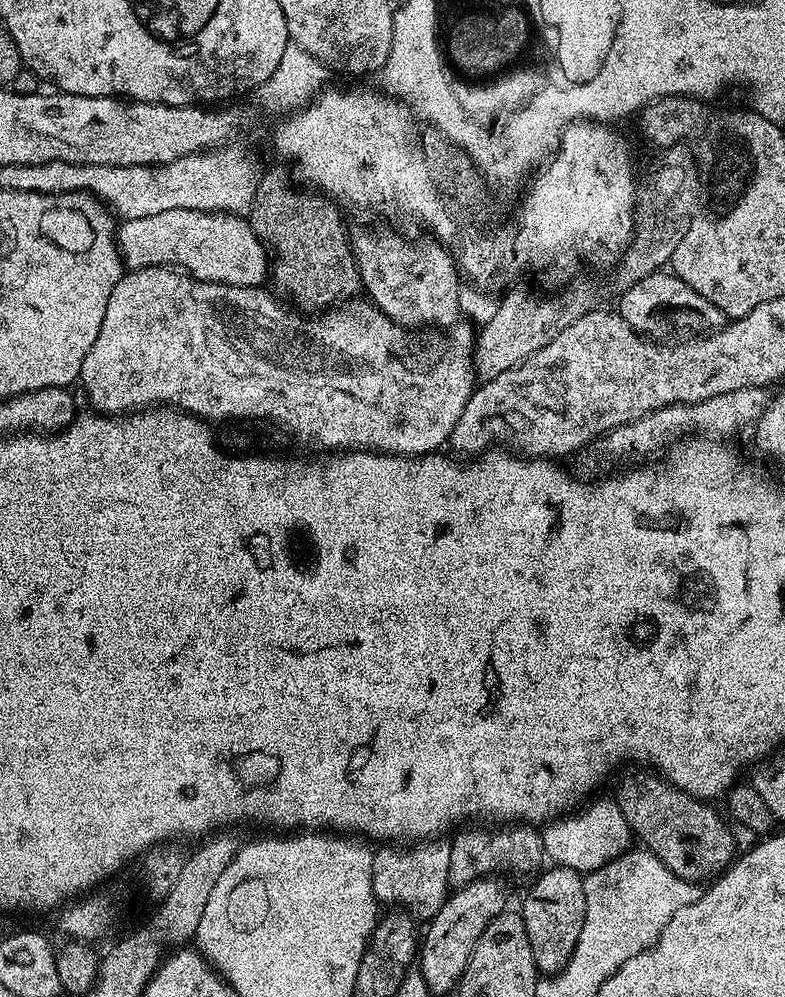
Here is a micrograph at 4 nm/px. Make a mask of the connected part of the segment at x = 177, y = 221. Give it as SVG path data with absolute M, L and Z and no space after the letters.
M167 210L149 217L125 219L118 228L118 247L125 269L171 266L183 270L195 280L218 282L243 288L259 288L270 276L270 253L256 237L252 225L243 215L202 210Z

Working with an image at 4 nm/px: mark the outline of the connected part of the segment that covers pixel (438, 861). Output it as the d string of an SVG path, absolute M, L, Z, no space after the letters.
M433 838L411 846L380 846L372 858L372 885L377 901L407 910L417 921L427 922L443 906L450 895L451 843L444 838Z

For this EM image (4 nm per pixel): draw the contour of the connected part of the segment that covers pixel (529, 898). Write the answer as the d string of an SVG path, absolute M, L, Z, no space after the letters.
M552 866L549 869L549 872L541 871L535 877L537 880L529 886L524 896L524 905L518 908L530 938L536 971L540 974L558 973L566 962L570 962L578 934L582 934L582 922L586 918L584 876L569 868Z

